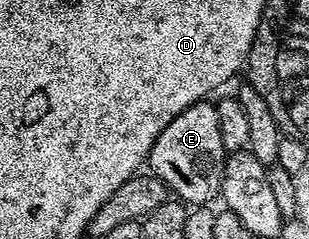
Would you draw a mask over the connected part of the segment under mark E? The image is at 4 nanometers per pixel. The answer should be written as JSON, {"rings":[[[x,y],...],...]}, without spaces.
{"rings":[[[203,101],[188,105],[184,113],[168,121],[168,129],[164,129],[164,133],[156,137],[156,145],[152,145],[148,167],[173,194],[174,191],[178,194],[175,196],[181,202],[206,205],[211,202],[209,199],[219,198],[227,154],[224,141],[220,141],[220,124],[216,121],[214,103]]]}

